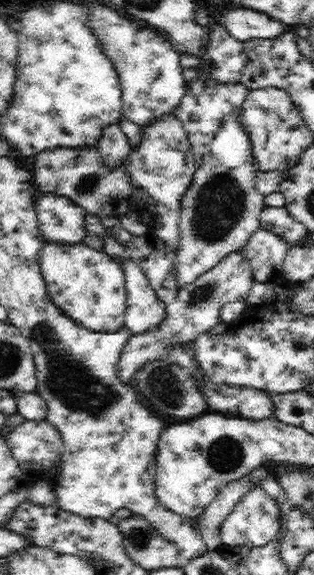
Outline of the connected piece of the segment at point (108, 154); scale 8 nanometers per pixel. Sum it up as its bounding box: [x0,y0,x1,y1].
[97,124,132,168]

